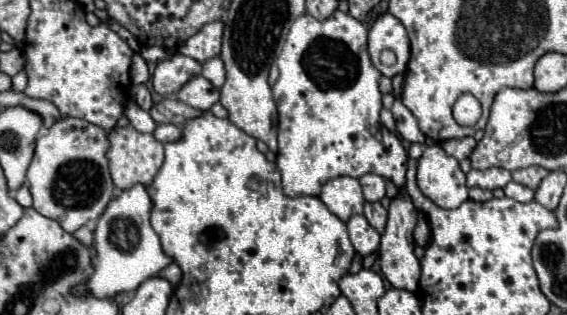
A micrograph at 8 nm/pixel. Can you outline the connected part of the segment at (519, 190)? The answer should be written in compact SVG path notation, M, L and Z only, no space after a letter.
M515 181L507 183L507 185L503 187L503 191L505 191L507 197L511 197L511 199L515 199L515 201L521 201L521 203L529 203L529 201L533 199L533 191L527 189L525 185L515 183Z

